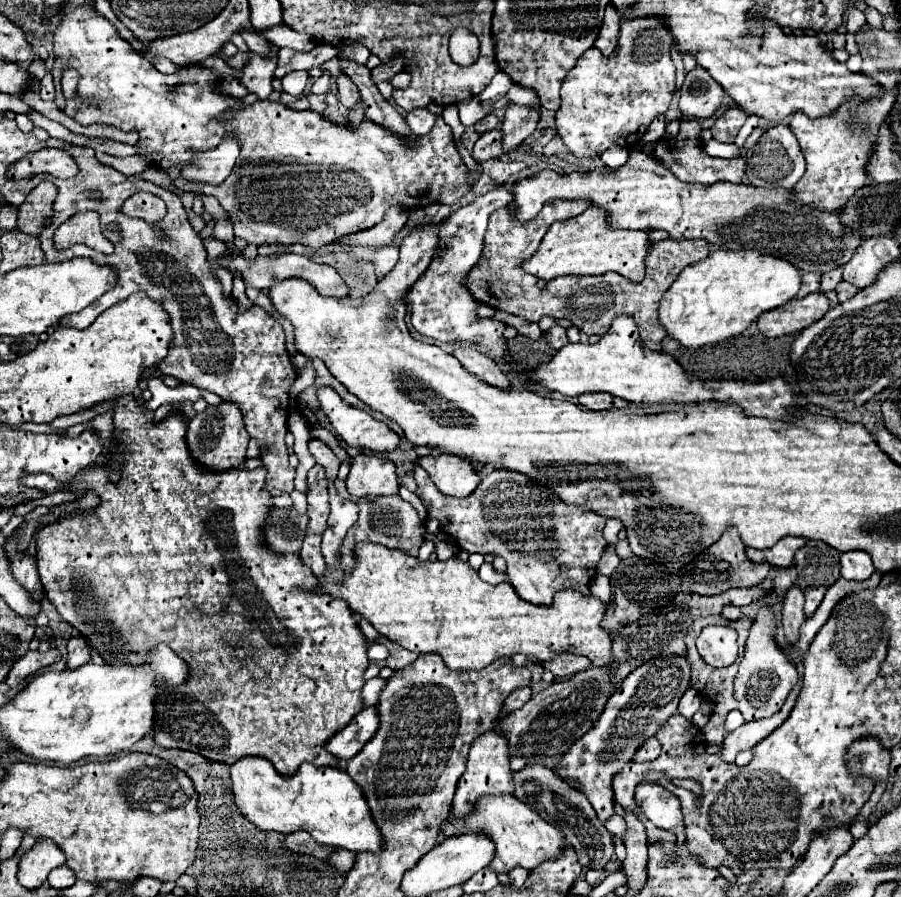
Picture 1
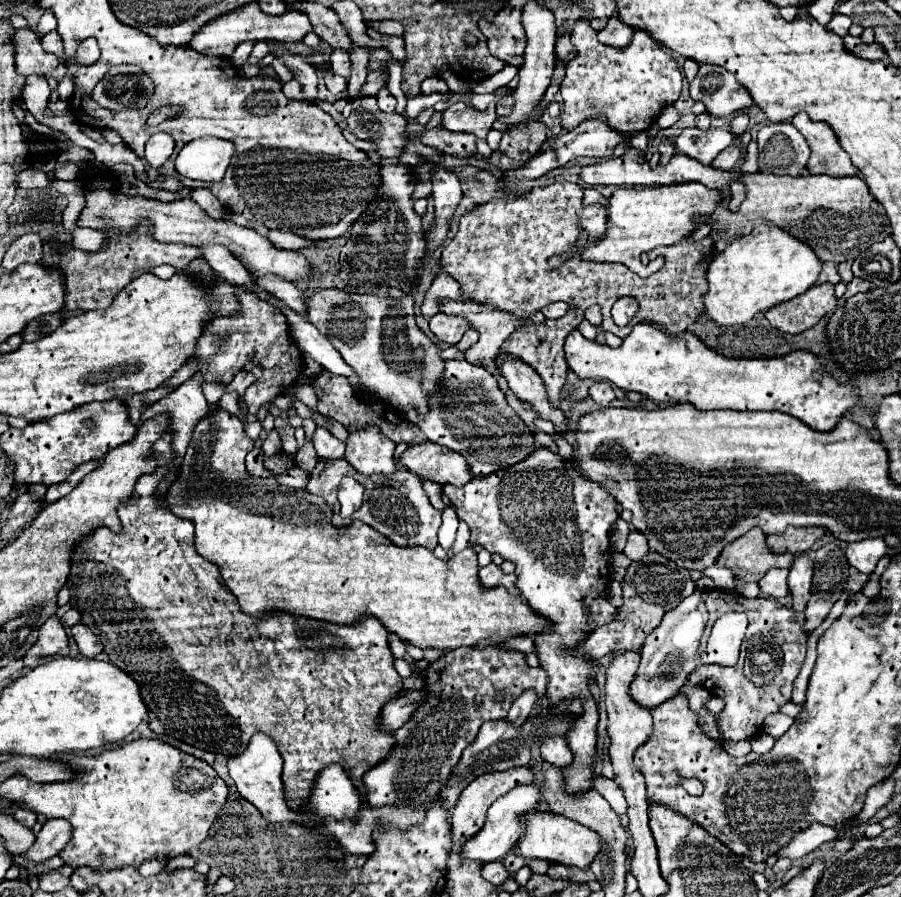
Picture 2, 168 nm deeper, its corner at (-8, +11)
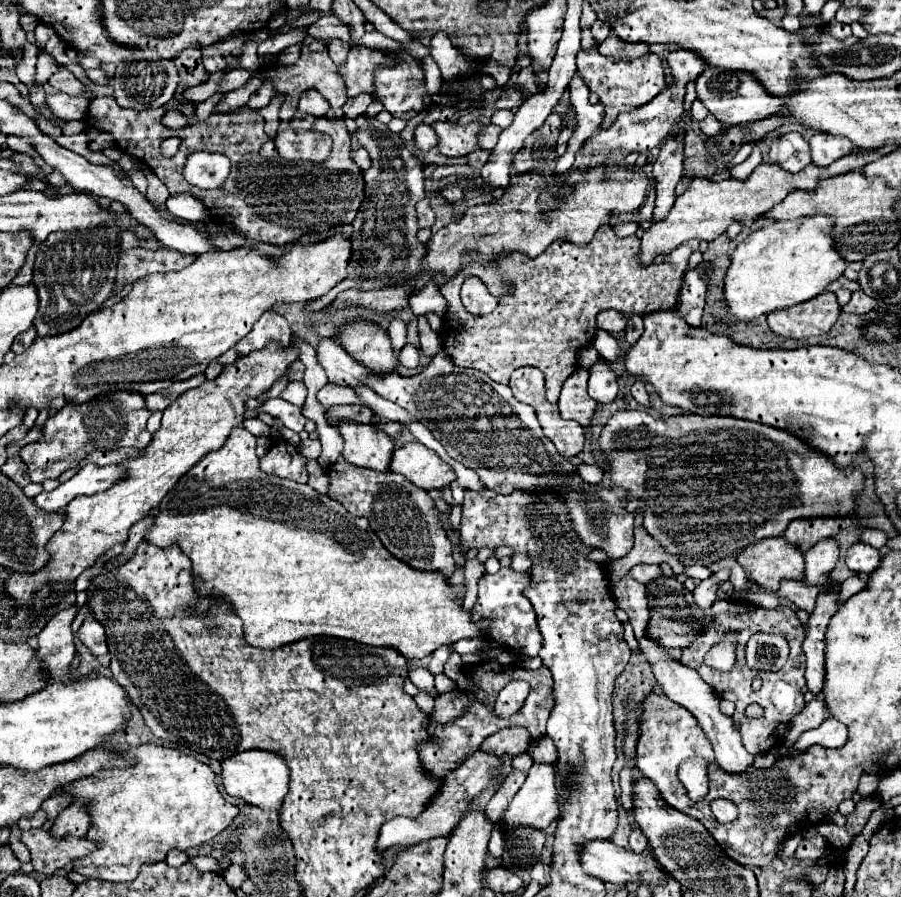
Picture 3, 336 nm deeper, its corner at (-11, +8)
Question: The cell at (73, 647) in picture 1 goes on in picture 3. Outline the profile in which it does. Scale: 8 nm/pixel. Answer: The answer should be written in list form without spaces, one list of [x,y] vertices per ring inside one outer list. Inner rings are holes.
[[[89,613],[83,621],[83,625],[77,631],[77,639],[95,655],[105,655],[107,653],[107,643],[105,643],[105,629],[101,623]]]

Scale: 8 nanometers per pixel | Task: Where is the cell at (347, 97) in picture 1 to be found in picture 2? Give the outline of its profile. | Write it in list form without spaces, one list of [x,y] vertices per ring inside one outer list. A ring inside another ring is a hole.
[[[334,48],[332,54],[330,54],[330,66],[336,74],[348,78],[350,76],[350,60],[348,60],[348,54],[344,50],[338,50]]]

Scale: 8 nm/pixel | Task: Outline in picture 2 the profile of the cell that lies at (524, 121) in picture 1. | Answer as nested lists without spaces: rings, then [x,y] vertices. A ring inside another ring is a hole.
[[[526,2],[524,10],[522,10],[522,26],[526,30],[528,46],[524,50],[524,64],[518,68],[520,70],[518,72],[520,82],[512,92],[516,104],[514,104],[514,110],[512,110],[510,116],[500,118],[504,122],[514,122],[514,124],[520,124],[520,122],[528,120],[528,112],[534,110],[538,106],[538,102],[542,100],[546,88],[550,86],[550,78],[552,78],[552,72],[554,72],[554,44],[556,44],[554,14],[548,8],[540,6],[538,2]]]

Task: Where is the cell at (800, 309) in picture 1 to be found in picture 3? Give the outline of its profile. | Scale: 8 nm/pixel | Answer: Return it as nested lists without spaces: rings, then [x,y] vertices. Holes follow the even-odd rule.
[[[825,291],[805,303],[769,313],[767,323],[781,337],[805,339],[827,333],[837,321],[839,313],[841,305],[837,303],[835,293]]]

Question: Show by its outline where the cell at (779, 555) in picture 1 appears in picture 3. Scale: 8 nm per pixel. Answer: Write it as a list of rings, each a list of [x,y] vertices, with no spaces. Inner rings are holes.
[[[797,519],[787,527],[783,539],[795,543],[801,553],[807,553],[815,543],[827,537],[835,537],[849,525],[851,519]]]

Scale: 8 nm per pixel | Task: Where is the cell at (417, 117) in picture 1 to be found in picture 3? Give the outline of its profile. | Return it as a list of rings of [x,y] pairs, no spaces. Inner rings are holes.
[[[483,125],[481,127],[481,131],[479,131],[479,147],[481,149],[493,149],[493,143],[497,143],[497,135],[501,133],[501,127],[497,127],[497,125]]]

